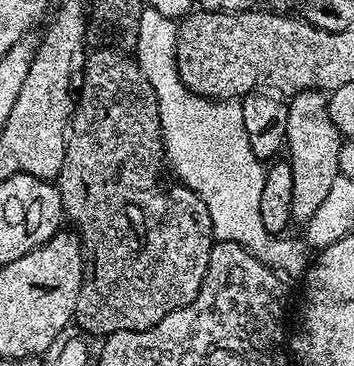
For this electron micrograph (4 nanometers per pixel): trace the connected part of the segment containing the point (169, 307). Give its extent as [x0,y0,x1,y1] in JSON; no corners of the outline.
[55,50,213,336]

